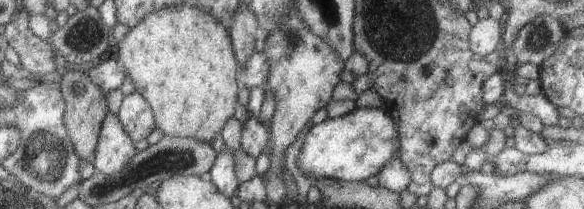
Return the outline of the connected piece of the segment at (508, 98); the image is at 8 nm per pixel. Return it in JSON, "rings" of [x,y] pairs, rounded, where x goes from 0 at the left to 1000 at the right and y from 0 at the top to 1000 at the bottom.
{"rings":[[[872,392],[861,435],[861,512],[870,531],[880,522],[890,536],[916,545],[928,593],[950,593],[957,569],[952,512],[930,455],[904,459],[901,445],[880,450],[877,397]]]}

